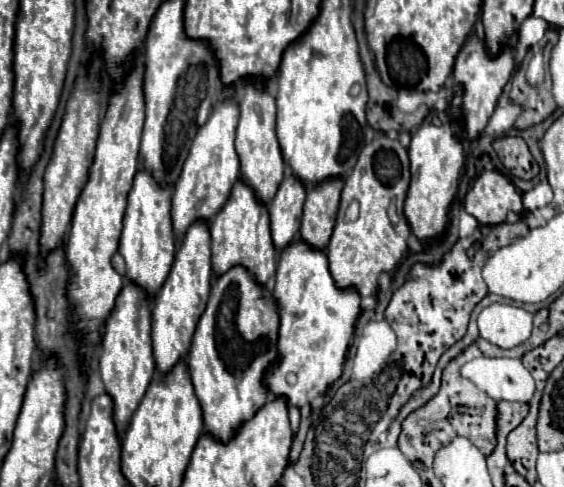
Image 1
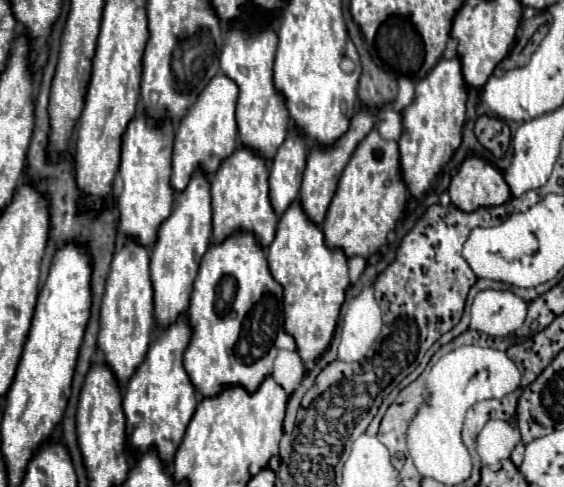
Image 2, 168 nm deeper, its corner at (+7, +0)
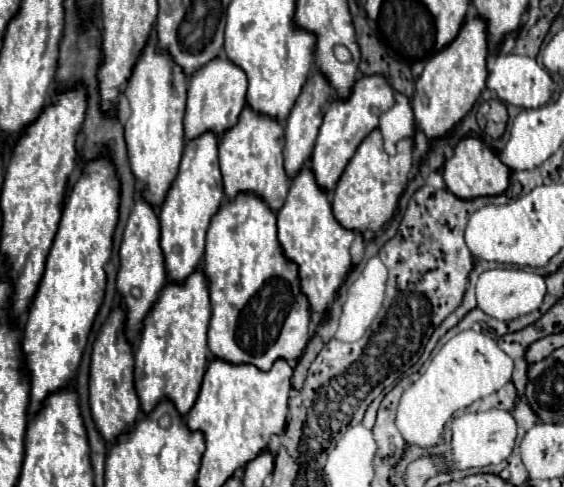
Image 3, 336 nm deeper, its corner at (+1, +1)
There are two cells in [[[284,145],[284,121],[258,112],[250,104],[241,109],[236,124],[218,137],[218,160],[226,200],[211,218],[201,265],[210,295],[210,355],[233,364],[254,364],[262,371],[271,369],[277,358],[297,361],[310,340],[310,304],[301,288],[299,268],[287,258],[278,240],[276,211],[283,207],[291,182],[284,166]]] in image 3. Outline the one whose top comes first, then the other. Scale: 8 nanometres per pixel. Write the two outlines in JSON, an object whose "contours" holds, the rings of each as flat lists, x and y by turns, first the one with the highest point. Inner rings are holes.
{"contours":[[[250,104,241,109,236,124,218,137,218,160,224,183,226,199,233,199,239,192,254,192,263,198,274,211,283,207,291,182,284,166,284,121,258,112]],[[239,192,235,198,226,199,221,202,221,206,219,206,219,210,213,215,213,218,211,218,209,229,207,229,206,232,206,247,204,258,202,258,201,269,203,269,204,274,206,274,209,287,211,316,208,326,208,347,212,357,222,358,233,364,254,364,254,366,257,366,257,368,262,371,271,369,272,364,275,363,277,358,293,359,297,361,298,358,301,357,305,346,307,346,307,342,310,340,310,304,301,288,299,268,295,262,287,258,278,240,276,211,272,210,263,198,260,198,260,196,254,194,254,192]]]}

